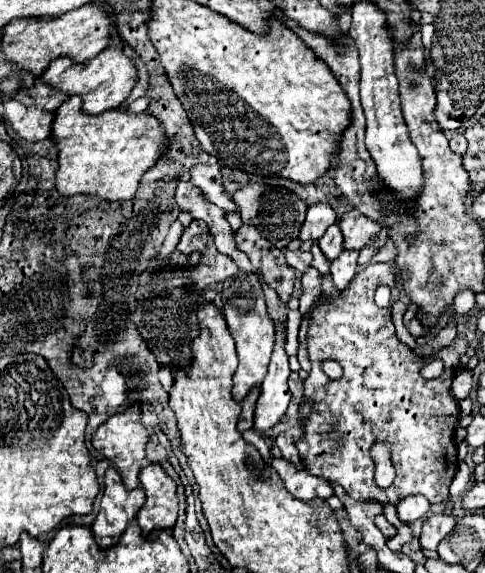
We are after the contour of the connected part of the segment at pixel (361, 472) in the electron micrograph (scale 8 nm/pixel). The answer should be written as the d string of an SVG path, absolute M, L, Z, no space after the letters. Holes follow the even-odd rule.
M388 263L366 265L366 267L364 267L360 273L356 273L356 277L348 283L346 291L340 291L338 297L334 297L334 299L330 299L330 301L324 301L324 303L320 303L320 305L314 309L312 321L310 321L310 329L308 329L308 353L310 353L312 369L310 369L310 373L308 373L308 379L304 381L304 397L302 397L302 401L300 401L300 405L302 405L304 401L310 401L312 411L310 411L310 415L308 415L306 419L300 421L300 423L302 423L302 429L304 429L304 435L296 441L296 447L298 447L298 451L300 451L300 457L302 457L304 465L306 465L306 469L308 469L312 475L320 475L320 477L328 479L330 483L342 485L342 487L346 489L346 493L348 493L350 497L354 497L354 499L378 499L378 503L382 503L382 505L398 505L406 495L418 495L418 493L420 493L420 495L424 495L430 503L440 503L440 501L446 501L446 499L448 499L448 487L450 487L450 483L452 483L452 479L454 479L454 473L456 473L456 469L458 469L454 429L456 429L458 419L460 419L460 407L458 407L458 399L454 397L450 385L452 385L452 379L454 379L454 373L456 373L456 365L458 365L460 357L466 353L466 349L468 349L468 339L466 339L466 337L456 337L456 339L452 341L452 345L448 345L448 347L440 349L438 353L434 353L434 357L438 357L438 359L444 361L444 373L442 373L438 379L424 379L424 377L420 375L420 367L426 365L426 363L430 361L430 357L418 357L408 345L404 345L404 343L396 337L394 321L392 321L392 307L382 309L382 307L378 307L378 305L374 303L374 291L376 291L376 287L380 287L380 285L388 285L392 292L392 300L394 302L399 300L400 291L398 287L396 287L396 279L398 279L396 269L394 269L392 265L388 265ZM326 357L332 357L332 359L336 359L336 361L342 365L344 373L342 373L340 379L334 379L334 381L332 381L332 379L322 371L320 363L322 363L322 359L326 359ZM374 441L388 441L388 443L392 445L392 465L396 467L396 479L394 479L394 483L392 483L390 487L386 487L386 489L378 487L376 481L374 481L374 463L372 463L372 459L368 457L370 445L372 445Z

